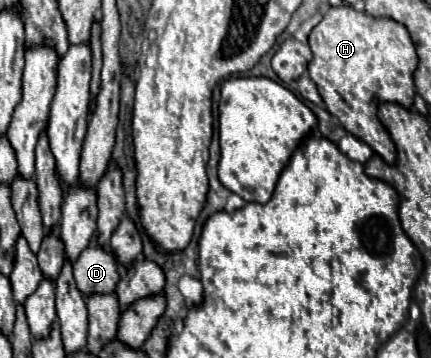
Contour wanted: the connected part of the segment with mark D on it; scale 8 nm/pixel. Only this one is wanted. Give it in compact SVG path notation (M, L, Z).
M92 244L74 262L74 280L86 298L94 294L112 294L120 280L118 262L112 252Z

